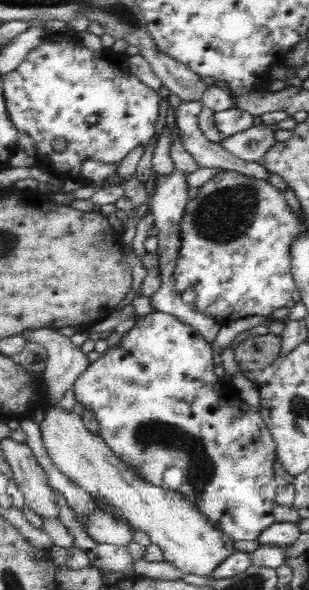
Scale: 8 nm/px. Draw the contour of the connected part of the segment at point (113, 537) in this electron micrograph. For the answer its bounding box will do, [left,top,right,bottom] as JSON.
[85,508,133,546]

